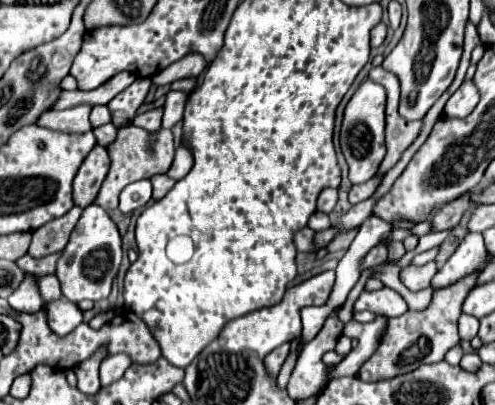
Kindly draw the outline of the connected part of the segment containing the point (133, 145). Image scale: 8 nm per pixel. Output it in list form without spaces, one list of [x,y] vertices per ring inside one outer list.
[[[125,125],[119,129],[119,135],[115,139],[113,145],[107,147],[107,153],[109,153],[109,159],[111,159],[111,167],[109,167],[109,173],[107,177],[103,179],[101,183],[101,189],[95,197],[93,203],[97,203],[99,207],[103,209],[117,209],[117,203],[119,203],[119,193],[123,191],[125,185],[133,183],[133,181],[139,181],[139,179],[151,179],[153,175],[159,175],[159,173],[167,173],[171,163],[173,163],[173,153],[175,153],[175,147],[173,147],[173,135],[169,129],[163,129],[159,131],[153,141],[151,141],[151,151],[147,151],[149,147],[149,135],[135,127],[135,125]]]

